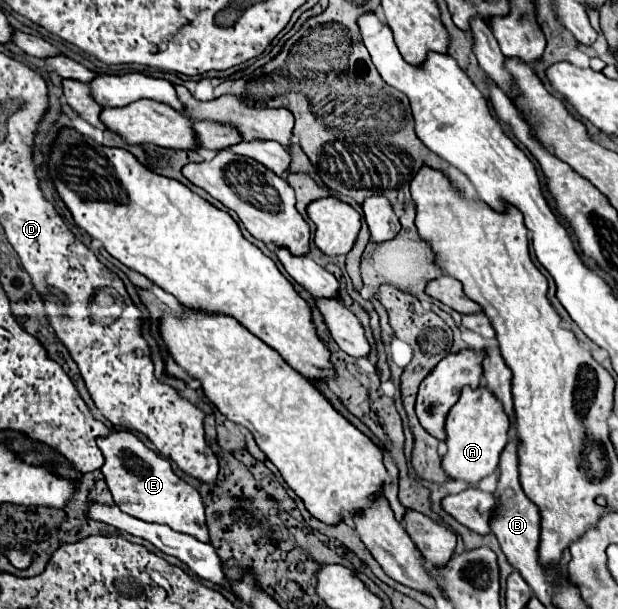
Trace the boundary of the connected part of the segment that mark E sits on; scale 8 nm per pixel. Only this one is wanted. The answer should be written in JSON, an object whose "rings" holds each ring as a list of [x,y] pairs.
{"rings":[[[112,431],[108,437],[98,439],[98,447],[106,459],[102,475],[114,497],[114,503],[128,515],[160,525],[168,525],[172,531],[192,535],[204,543],[210,543],[204,505],[200,493],[182,481],[170,467],[170,461],[148,449],[130,431]]]}

